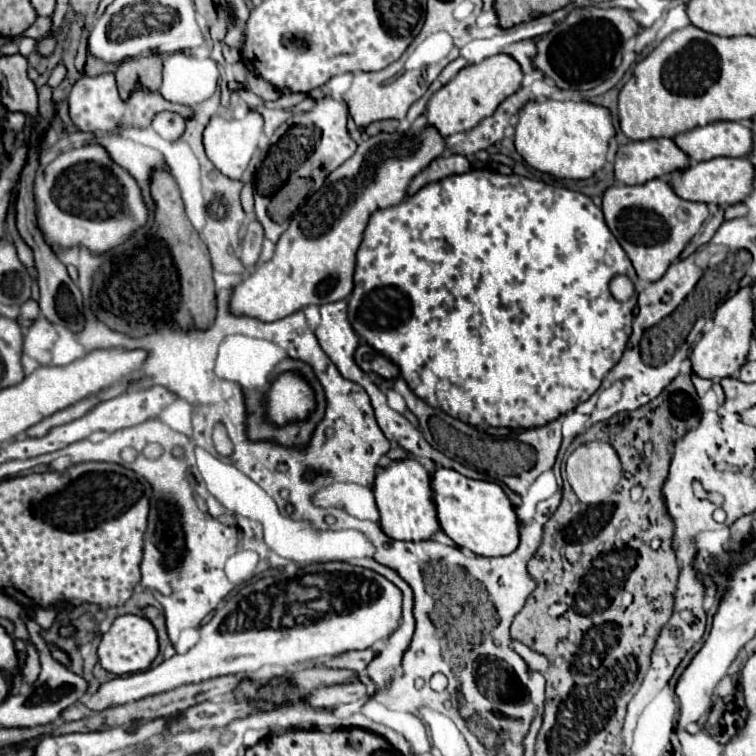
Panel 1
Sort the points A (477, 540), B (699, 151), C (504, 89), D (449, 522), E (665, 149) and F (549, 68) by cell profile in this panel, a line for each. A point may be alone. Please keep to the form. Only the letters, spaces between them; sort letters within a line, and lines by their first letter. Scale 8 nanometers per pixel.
A D
B
C
E
F

